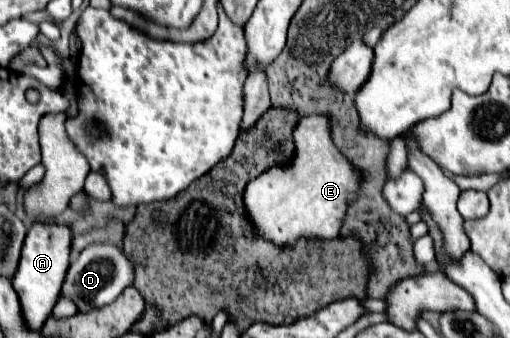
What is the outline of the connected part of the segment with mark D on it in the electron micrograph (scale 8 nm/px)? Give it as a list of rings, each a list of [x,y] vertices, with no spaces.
[[[94,242],[80,252],[76,262],[70,264],[62,286],[62,294],[70,294],[70,298],[74,298],[74,302],[78,304],[80,312],[90,312],[114,302],[126,286],[132,286],[132,282],[134,282],[134,262],[116,244]]]

